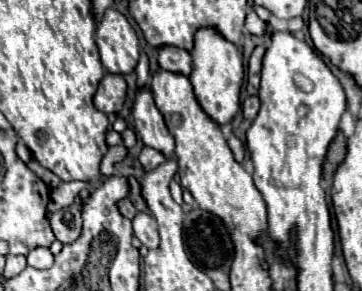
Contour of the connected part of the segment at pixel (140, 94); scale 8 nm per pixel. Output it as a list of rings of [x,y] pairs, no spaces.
[[[140,86],[136,92],[136,100],[132,106],[132,124],[134,124],[134,130],[138,132],[140,140],[146,146],[152,146],[152,148],[164,152],[168,158],[172,156],[174,138],[168,132],[164,116],[156,108],[150,86]]]

